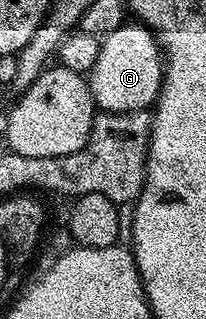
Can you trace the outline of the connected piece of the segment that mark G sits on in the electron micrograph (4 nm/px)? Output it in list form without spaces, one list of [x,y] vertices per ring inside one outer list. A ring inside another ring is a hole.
[[[126,22],[115,30],[104,33],[99,58],[95,60],[95,66],[91,66],[87,74],[94,105],[102,112],[143,112],[152,109],[161,92],[164,77],[165,57],[161,45],[158,44],[155,33],[140,22]]]

